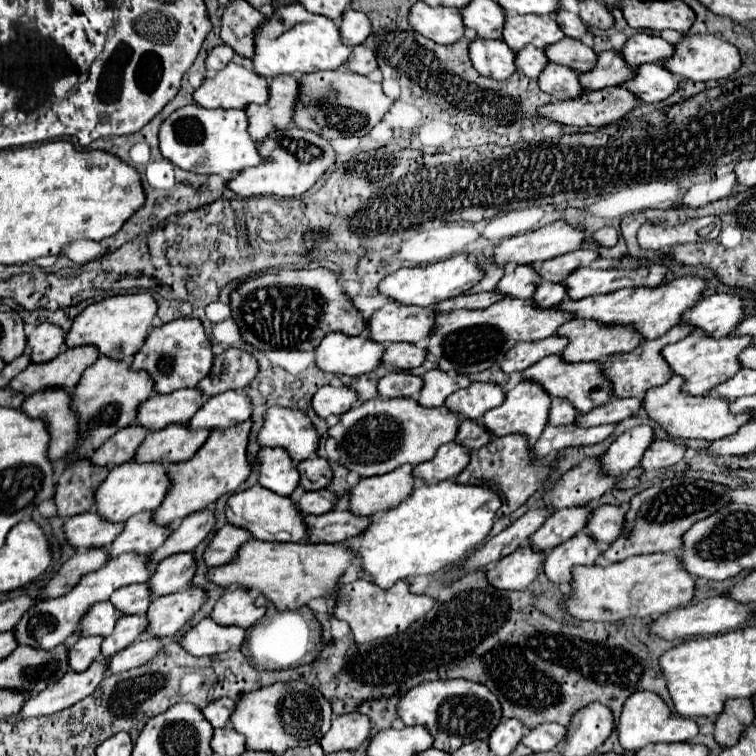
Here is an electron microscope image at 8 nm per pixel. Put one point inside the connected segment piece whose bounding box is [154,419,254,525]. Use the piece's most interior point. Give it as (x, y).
(220, 466)

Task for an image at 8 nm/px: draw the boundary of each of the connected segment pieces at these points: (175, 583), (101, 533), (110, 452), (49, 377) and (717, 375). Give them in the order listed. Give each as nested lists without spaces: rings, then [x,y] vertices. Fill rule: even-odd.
[[[194,553],[184,555],[170,555],[168,559],[160,561],[156,573],[148,581],[152,597],[170,595],[184,589],[196,575],[196,559]]]
[[[86,511],[66,521],[64,533],[66,539],[78,549],[108,547],[108,543],[116,539],[116,533],[120,533],[120,527],[124,527],[124,523],[108,523],[108,519],[100,519],[96,511]]]
[[[128,425],[128,427],[120,429],[116,435],[112,435],[100,449],[96,449],[94,455],[90,457],[90,461],[100,467],[104,467],[104,465],[114,467],[114,465],[126,463],[126,461],[134,459],[136,451],[146,435],[148,435],[146,427]]]
[[[94,345],[68,347],[48,363],[30,363],[20,375],[12,379],[8,387],[12,387],[14,391],[24,391],[26,395],[48,387],[64,387],[68,389],[68,393],[72,393],[76,383],[80,381],[80,375],[92,363],[96,363],[98,357],[100,353]]]
[[[692,331],[692,335],[688,335],[686,339],[674,343],[674,345],[666,345],[662,349],[662,355],[668,361],[668,365],[672,367],[672,371],[686,379],[684,389],[690,395],[706,395],[714,387],[718,387],[720,383],[724,383],[726,379],[736,375],[736,371],[740,369],[738,355],[750,343],[752,343],[752,339],[748,339],[748,335],[728,335],[724,339],[712,339],[710,335],[704,335],[704,331]]]

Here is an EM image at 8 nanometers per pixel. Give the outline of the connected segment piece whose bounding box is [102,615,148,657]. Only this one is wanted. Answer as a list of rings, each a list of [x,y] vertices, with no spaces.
[[[124,615],[118,619],[114,633],[104,639],[102,643],[102,655],[114,655],[128,647],[132,641],[136,641],[144,631],[148,629],[148,617],[146,615]]]

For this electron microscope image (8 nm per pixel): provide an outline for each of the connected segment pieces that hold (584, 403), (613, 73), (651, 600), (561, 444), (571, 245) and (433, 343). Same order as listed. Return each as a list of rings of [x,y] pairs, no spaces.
[[[548,355],[542,361],[534,363],[524,371],[524,379],[532,379],[540,383],[552,397],[564,397],[572,401],[578,411],[592,411],[604,403],[608,403],[612,395],[612,383],[606,379],[604,371],[600,371],[600,363],[564,363],[560,355]]]
[[[604,51],[598,55],[598,63],[590,73],[580,73],[580,85],[584,91],[604,89],[610,85],[622,85],[634,75],[634,69],[628,67],[620,53],[616,51]]]
[[[652,553],[628,557],[608,567],[576,567],[572,571],[574,597],[566,601],[568,613],[588,621],[620,621],[628,617],[654,619],[676,607],[686,607],[694,599],[696,577],[684,571],[680,557],[674,553]]]
[[[576,423],[564,425],[564,427],[552,427],[548,425],[544,429],[544,435],[536,441],[532,447],[536,457],[554,457],[558,451],[570,447],[570,445],[594,445],[604,441],[616,425],[604,425],[604,427],[576,427]]]
[[[564,219],[554,221],[542,229],[510,237],[496,247],[496,263],[542,263],[546,259],[580,249],[584,243],[584,231],[568,225]]]
[[[504,297],[502,301],[480,309],[480,311],[466,311],[456,309],[442,313],[436,319],[436,329],[430,335],[426,349],[434,357],[438,357],[438,367],[442,371],[456,371],[456,373],[478,373],[490,369],[496,359],[502,359],[516,343],[520,341],[538,341],[550,337],[558,331],[560,325],[570,321],[572,315],[568,311],[556,311],[556,307],[536,307],[532,299],[512,299]]]

